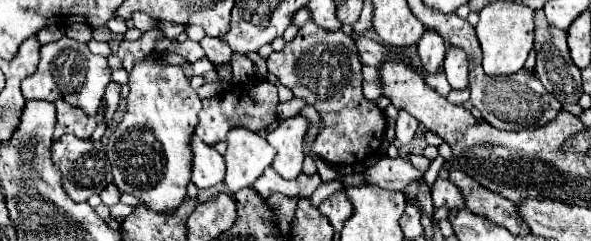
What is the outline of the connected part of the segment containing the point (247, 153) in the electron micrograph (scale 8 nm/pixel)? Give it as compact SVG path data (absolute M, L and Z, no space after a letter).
M234 127L226 141L224 183L232 193L236 193L242 187L250 187L262 175L262 171L272 165L276 151L260 133L252 133L246 127Z

